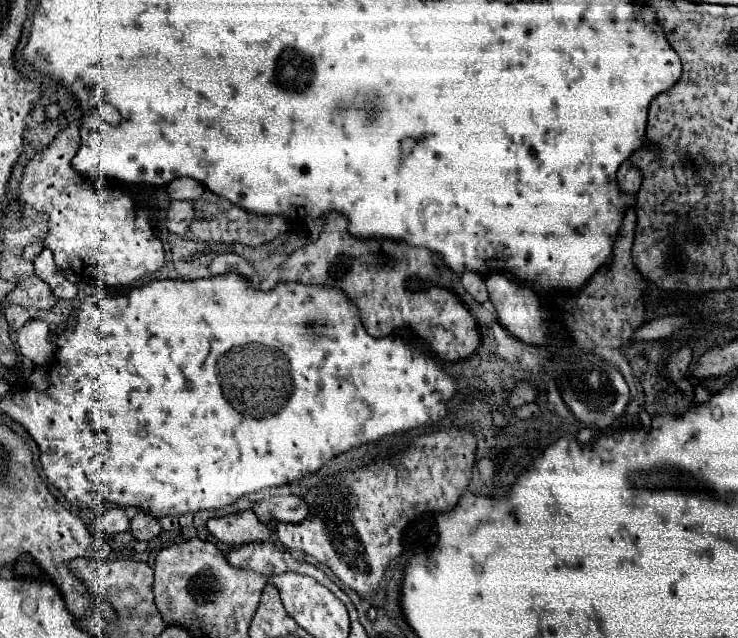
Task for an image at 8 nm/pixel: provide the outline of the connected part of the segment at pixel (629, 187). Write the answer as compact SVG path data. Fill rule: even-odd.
M625 161L617 172L617 181L625 193L635 195L641 186L642 175L632 163Z

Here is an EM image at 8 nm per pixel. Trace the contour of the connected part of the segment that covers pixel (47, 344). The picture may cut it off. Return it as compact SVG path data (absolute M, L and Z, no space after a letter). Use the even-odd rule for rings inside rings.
M29 319L17 333L17 343L21 353L31 359L39 361L39 365L45 365L53 359L53 343L49 341L49 327L43 319Z

